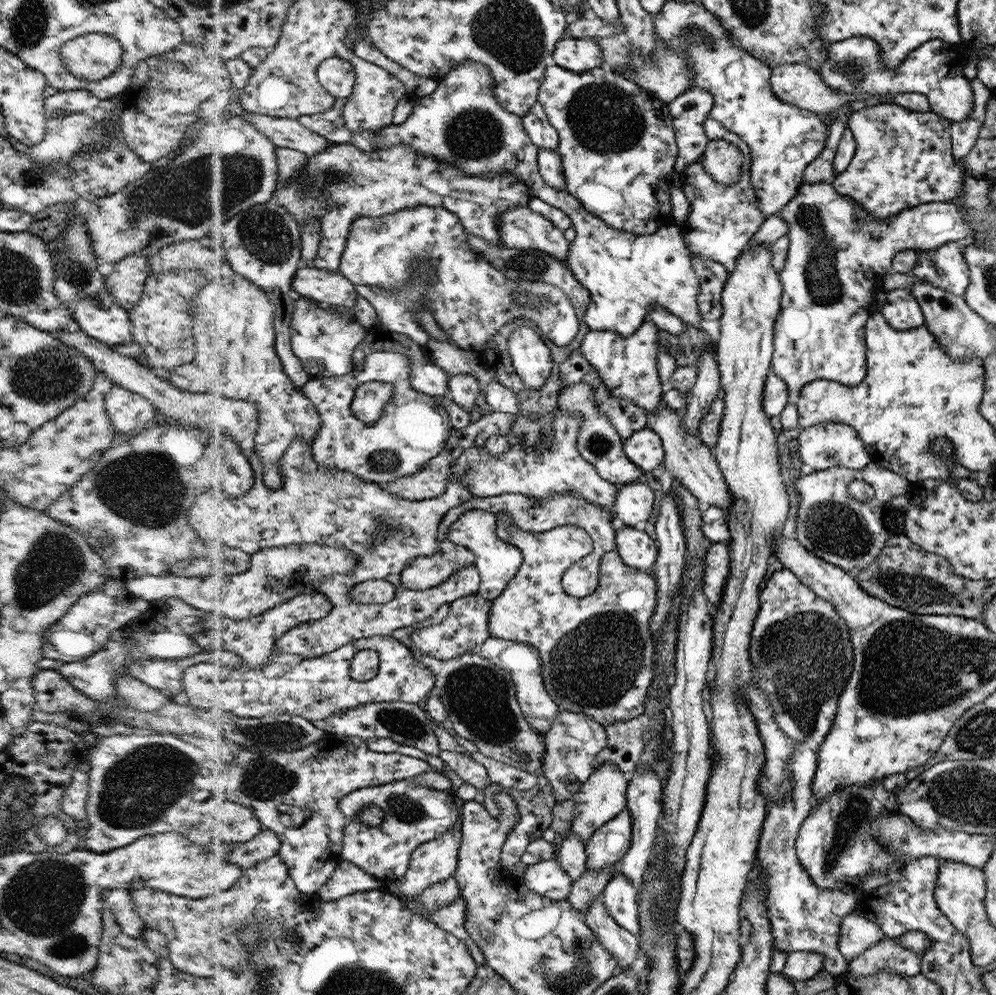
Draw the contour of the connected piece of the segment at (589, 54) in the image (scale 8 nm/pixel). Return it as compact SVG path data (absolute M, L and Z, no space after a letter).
M594 38L560 40L555 46L553 59L556 65L577 73L604 65L602 47Z

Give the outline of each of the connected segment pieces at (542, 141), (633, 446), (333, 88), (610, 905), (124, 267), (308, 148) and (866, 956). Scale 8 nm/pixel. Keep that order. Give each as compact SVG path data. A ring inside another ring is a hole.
M537 104L528 110L528 114L523 117L523 125L531 137L531 141L539 148L546 150L558 150L557 130L548 122L548 116L544 108Z
M644 428L624 440L624 450L627 457L644 472L658 468L664 460L663 442L652 429Z
M330 58L322 62L319 68L320 84L327 88L335 98L346 98L350 101L358 87L357 68L344 58Z
M616 872L604 887L602 898L610 917L622 928L639 936L638 892L633 882Z
M134 253L114 263L104 283L116 298L119 306L129 312L131 307L141 300L144 294L144 283L150 271L148 258L142 253L140 255Z
M237 111L248 121L252 121L260 131L264 131L279 147L293 148L309 156L318 156L336 143L316 133L308 125L304 125L300 119L285 119L249 111Z
M887 937L850 961L848 972L853 978L868 978L878 970L908 978L920 974L922 964L922 954L914 954L912 950L902 948L897 939Z

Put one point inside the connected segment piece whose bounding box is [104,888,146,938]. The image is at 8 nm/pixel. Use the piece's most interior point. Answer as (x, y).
(118, 901)

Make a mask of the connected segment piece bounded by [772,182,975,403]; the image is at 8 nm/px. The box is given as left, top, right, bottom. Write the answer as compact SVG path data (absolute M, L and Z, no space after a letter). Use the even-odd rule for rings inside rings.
M805 182L779 214L790 229L786 264L779 271L783 283L782 312L774 331L772 371L786 382L788 403L796 402L803 386L816 380L831 379L854 386L867 377L867 321L877 313L879 302L876 294L878 290L886 292L882 280L891 272L892 259L898 252L906 249L934 252L946 243L969 240L975 230L966 217L966 209L954 202L929 202L878 219L864 210L860 203L848 195L840 195L833 184L826 182Z

